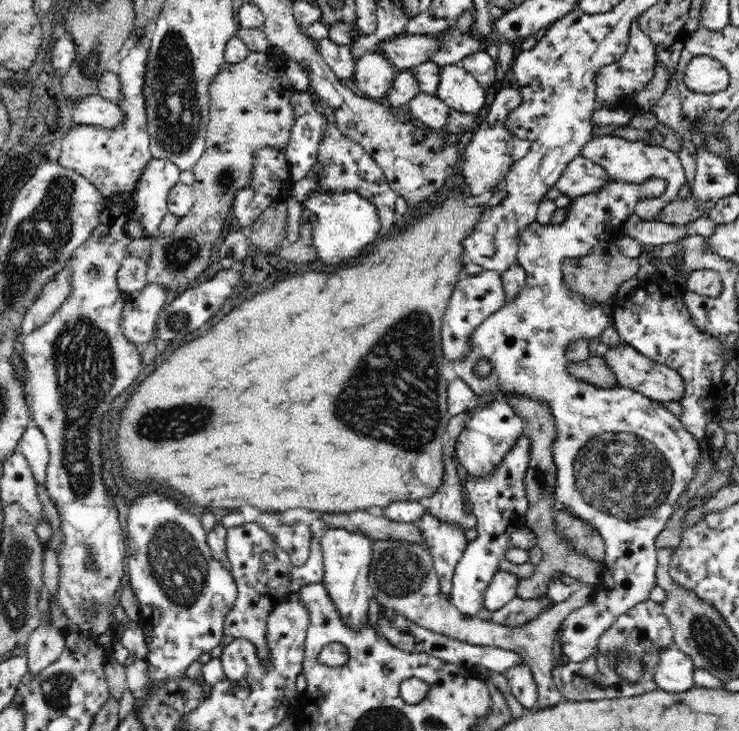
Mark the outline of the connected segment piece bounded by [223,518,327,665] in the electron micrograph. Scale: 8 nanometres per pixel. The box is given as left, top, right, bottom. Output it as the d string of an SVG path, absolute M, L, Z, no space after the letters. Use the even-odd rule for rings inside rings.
M318 518L312 521L310 525L311 530L314 531L317 537L312 540L310 544L310 554L306 564L302 566L294 566L285 550L280 548L279 544L273 539L271 534L264 531L257 523L244 524L243 526L236 526L236 528L228 528L225 538L225 553L227 560L231 565L230 571L236 581L237 597L232 605L232 608L226 614L223 622L223 631L226 639L242 638L248 639L251 649L256 650L258 657L262 659L262 663L269 663L269 648L265 641L265 632L267 618L270 614L272 604L279 602L280 599L285 598L288 600L295 596L295 593L302 585L308 583L321 583L323 579L323 556L321 553L321 544L318 538L321 538L323 532L327 530L327 527Z

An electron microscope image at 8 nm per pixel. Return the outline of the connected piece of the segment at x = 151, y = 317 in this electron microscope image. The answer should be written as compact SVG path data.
M147 285L124 298L120 326L126 340L146 349L154 338L155 326L170 298L162 285Z

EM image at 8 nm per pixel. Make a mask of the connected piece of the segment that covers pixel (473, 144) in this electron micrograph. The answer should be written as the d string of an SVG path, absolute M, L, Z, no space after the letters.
M502 85L493 96L488 114L478 128L471 133L463 154L464 164L459 170L459 175L466 178L470 193L480 195L483 192L504 189L505 174L513 162L520 160L531 147L531 142L520 139L506 127L508 114L517 109L523 101L521 92L513 85Z

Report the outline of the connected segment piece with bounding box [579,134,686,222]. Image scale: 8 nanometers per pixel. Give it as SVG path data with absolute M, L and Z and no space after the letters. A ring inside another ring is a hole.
M592 134L580 149L579 154L601 166L610 179L639 183L650 177L658 177L666 181L664 194L660 194L656 198L644 198L636 204L635 213L644 222L658 221L658 212L669 202L678 199L678 192L680 192L682 185L686 183L684 167L680 163L678 153L672 152L664 146L652 146L647 144L646 141L632 142L610 134L603 136Z

